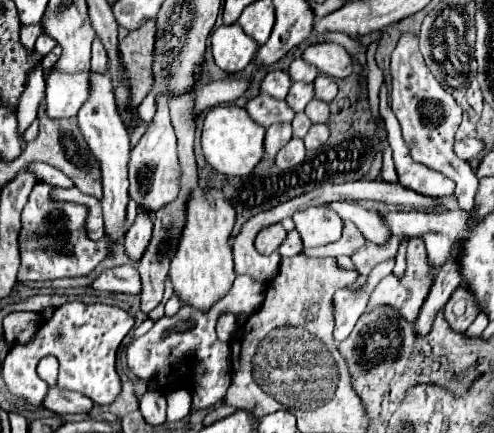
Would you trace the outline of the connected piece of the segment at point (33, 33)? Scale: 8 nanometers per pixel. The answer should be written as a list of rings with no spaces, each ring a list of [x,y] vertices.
[[[36,24],[34,28],[22,28],[22,30],[20,30],[20,44],[22,44],[28,52],[32,52],[32,50],[34,50],[34,42],[36,42],[38,36],[40,36],[40,24]]]

